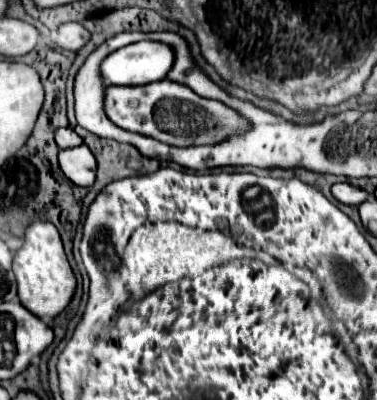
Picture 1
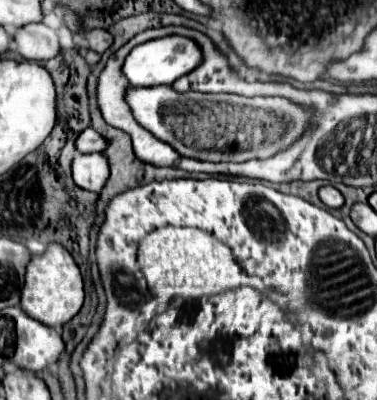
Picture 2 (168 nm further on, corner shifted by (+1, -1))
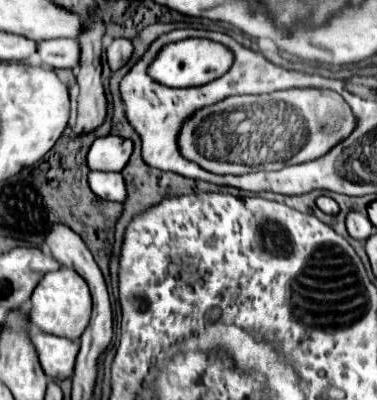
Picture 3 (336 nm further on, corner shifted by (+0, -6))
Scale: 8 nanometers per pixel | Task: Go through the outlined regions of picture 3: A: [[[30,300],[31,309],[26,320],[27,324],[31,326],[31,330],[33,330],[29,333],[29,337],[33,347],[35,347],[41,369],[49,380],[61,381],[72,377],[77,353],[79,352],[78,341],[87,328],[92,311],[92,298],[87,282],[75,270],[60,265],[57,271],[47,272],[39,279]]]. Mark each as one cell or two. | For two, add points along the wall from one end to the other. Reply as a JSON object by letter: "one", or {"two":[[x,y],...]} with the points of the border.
{"A":{"two":[[33,330],[44,331],[77,341]]}}

